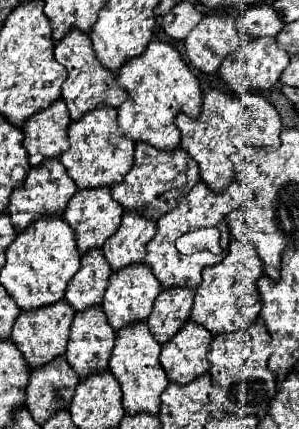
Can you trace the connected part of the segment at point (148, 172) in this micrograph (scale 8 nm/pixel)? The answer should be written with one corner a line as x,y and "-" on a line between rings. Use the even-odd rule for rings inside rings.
137,142
135,144
133,168
129,170
129,174
123,176
121,184
111,186
111,194
127,210
145,208
143,214
151,222
157,222
159,216
163,216
167,210
173,210
177,206
177,190
173,186
173,180
179,172
187,174
187,188
191,188
195,182
199,182
199,164
181,146
177,146
175,150
165,150
163,152
163,150
153,148
151,144

